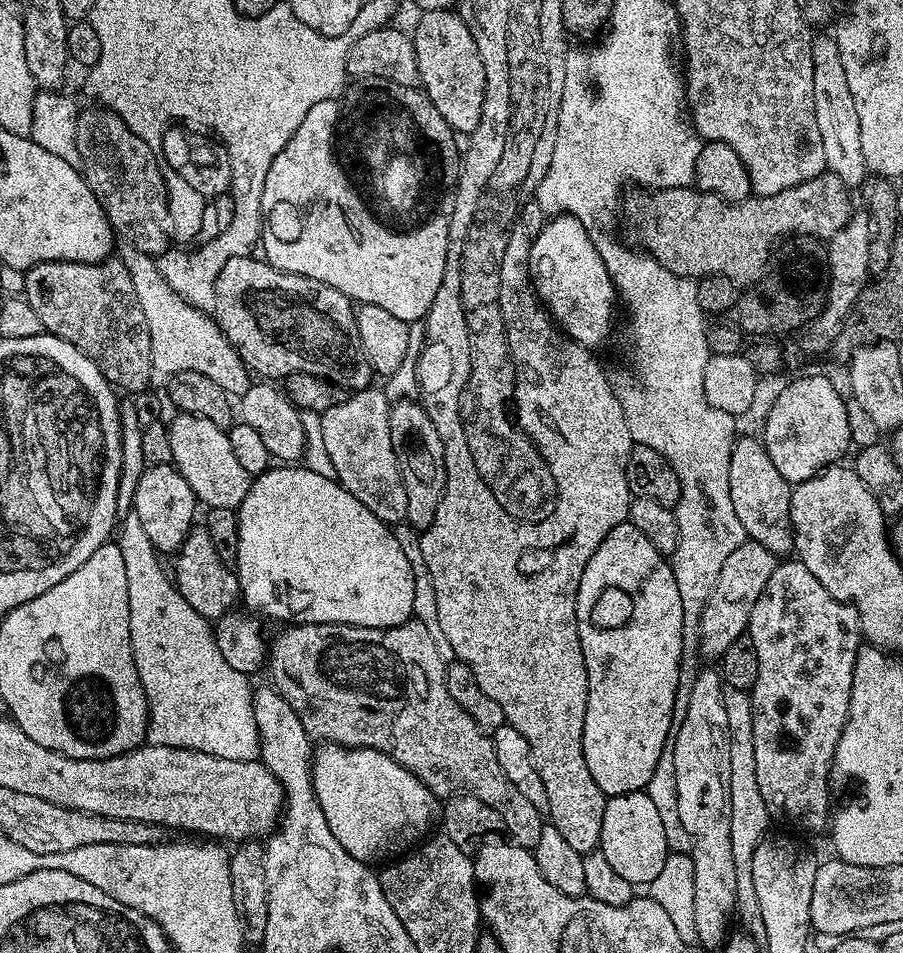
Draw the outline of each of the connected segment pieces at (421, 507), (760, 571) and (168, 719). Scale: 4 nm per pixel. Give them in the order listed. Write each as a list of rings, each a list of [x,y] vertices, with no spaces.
[[[412,400],[393,403],[388,409],[388,417],[402,482],[406,486],[406,521],[417,530],[429,528],[438,514],[438,502],[442,502],[446,486],[446,458],[442,438],[438,438],[438,430],[434,430],[434,422],[428,417],[428,410],[423,403],[416,401],[415,404]]]
[[[749,539],[726,558],[718,573],[718,582],[714,582],[714,590],[710,590],[710,598],[706,598],[700,614],[700,655],[705,661],[715,661],[723,656],[734,638],[747,633],[754,602],[762,598],[762,590],[766,590],[766,582],[770,582],[770,574],[777,563],[777,557],[772,556],[766,546],[758,546],[758,542]]]
[[[133,510],[126,511],[118,524],[118,543],[122,550],[122,558],[126,565],[126,590],[130,598],[130,642],[132,643],[132,653],[134,654],[134,662],[136,669],[140,675],[140,680],[144,683],[144,692],[148,696],[148,707],[150,709],[150,736],[157,744],[165,744],[166,746],[178,746],[179,748],[190,748],[198,750],[202,754],[214,754],[218,758],[230,758],[231,760],[254,760],[260,755],[260,731],[256,725],[255,707],[252,704],[254,695],[254,684],[247,675],[239,673],[238,670],[230,666],[222,656],[218,648],[218,642],[215,641],[213,625],[210,623],[209,617],[203,616],[194,606],[190,606],[190,602],[186,602],[186,598],[176,587],[173,577],[164,573],[164,568],[160,565],[162,559],[161,553],[157,551],[155,545],[152,544],[150,537],[146,534],[145,527],[140,523],[138,514]]]

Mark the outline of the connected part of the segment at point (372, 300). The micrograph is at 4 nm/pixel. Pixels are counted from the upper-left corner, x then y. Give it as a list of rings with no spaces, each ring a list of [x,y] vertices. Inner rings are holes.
[[[336,98],[323,100],[314,106],[310,106],[310,114],[306,114],[306,118],[302,118],[302,126],[298,126],[298,130],[294,130],[294,138],[290,138],[290,142],[286,142],[286,146],[282,146],[282,154],[278,154],[278,158],[274,158],[274,162],[270,166],[270,174],[266,174],[266,186],[262,186],[262,222],[258,233],[260,244],[264,247],[263,259],[283,272],[314,278],[326,286],[334,286],[334,290],[342,290],[342,294],[346,294],[353,302],[382,306],[382,310],[394,314],[394,318],[402,318],[409,322],[423,321],[438,294],[438,286],[442,286],[442,274],[446,270],[448,226],[433,226],[431,230],[420,232],[420,236],[388,236],[388,232],[380,232],[380,228],[376,228],[376,224],[372,224],[372,217],[346,218],[346,214],[344,214],[348,210],[346,208],[346,188],[342,192],[342,186],[340,186],[340,184],[345,184],[346,177],[339,169],[333,155],[330,154],[330,142],[334,134],[333,116],[336,116]]]

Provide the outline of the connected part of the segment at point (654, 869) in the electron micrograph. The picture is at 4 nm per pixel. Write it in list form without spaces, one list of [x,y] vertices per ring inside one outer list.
[[[647,791],[627,792],[605,799],[598,851],[606,854],[610,867],[633,886],[650,886],[654,882],[670,849],[666,842],[666,826],[662,826],[662,814],[658,814],[658,806],[650,802]]]

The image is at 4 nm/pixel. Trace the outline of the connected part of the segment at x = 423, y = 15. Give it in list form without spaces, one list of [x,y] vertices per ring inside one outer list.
[[[421,11],[418,17],[420,21],[412,41],[423,91],[456,134],[471,134],[482,118],[482,102],[486,94],[486,70],[482,66],[482,54],[478,54],[478,42],[474,42],[474,34],[470,34],[459,11]]]

